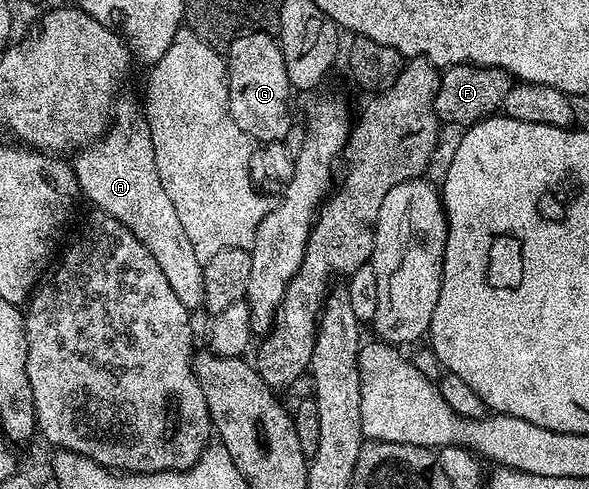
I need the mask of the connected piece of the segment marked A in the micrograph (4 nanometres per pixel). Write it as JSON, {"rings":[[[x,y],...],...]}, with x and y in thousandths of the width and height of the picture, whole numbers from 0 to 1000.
{"rings":[[[200,196],[192,217],[188,254],[178,274],[156,297],[144,299],[122,323],[124,356],[139,405],[158,417],[160,429],[182,438],[188,448],[202,448],[250,513],[256,513],[256,530],[270,538],[277,562],[284,562],[284,579],[290,579],[290,595],[297,595],[304,620],[311,620],[323,636],[340,634],[348,622],[348,544],[331,521],[331,505],[324,489],[317,489],[317,472],[311,472],[311,456],[304,456],[304,440],[297,440],[297,415],[290,415],[290,399],[277,391],[273,360],[267,348],[263,292],[256,292],[256,260],[246,241],[246,227],[238,204],[226,198]]]}

